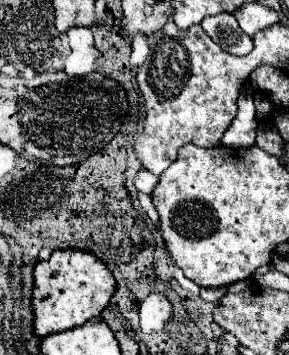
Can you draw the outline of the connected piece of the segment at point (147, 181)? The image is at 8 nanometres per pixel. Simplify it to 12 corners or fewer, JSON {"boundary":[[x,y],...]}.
{"boundary":[[140,169],[134,185],[138,191],[152,195],[158,177]]}

